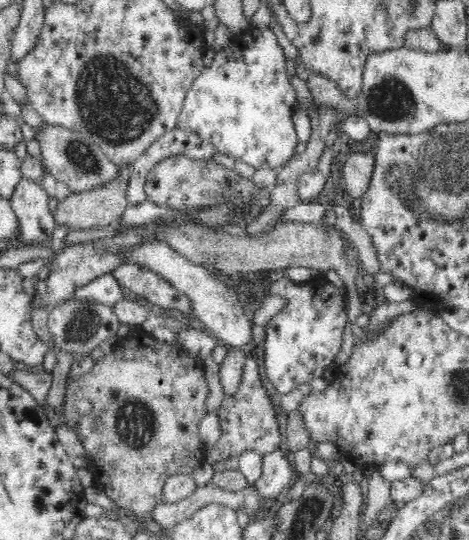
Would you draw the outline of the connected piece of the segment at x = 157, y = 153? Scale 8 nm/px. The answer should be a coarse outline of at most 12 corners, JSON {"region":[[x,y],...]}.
{"region":[[176,125],[129,166],[126,198],[145,200],[144,181],[172,155],[208,159],[214,145]]}

